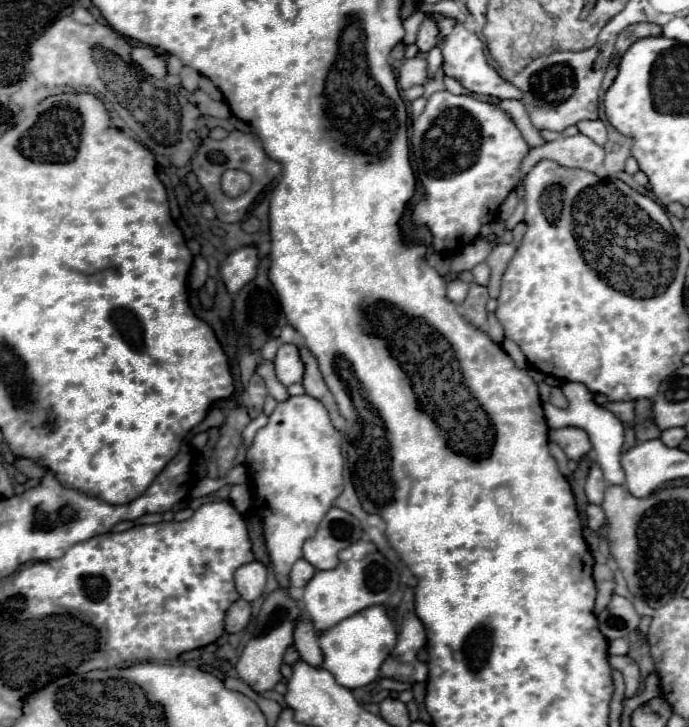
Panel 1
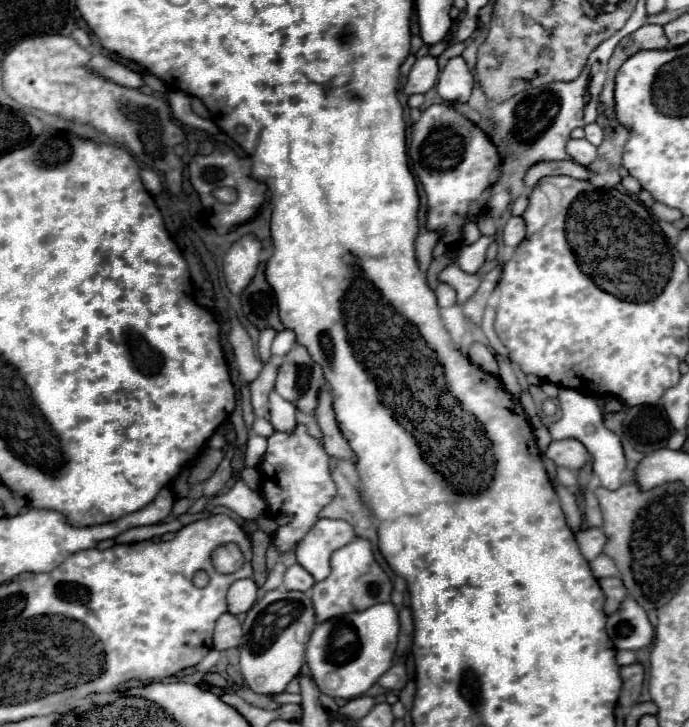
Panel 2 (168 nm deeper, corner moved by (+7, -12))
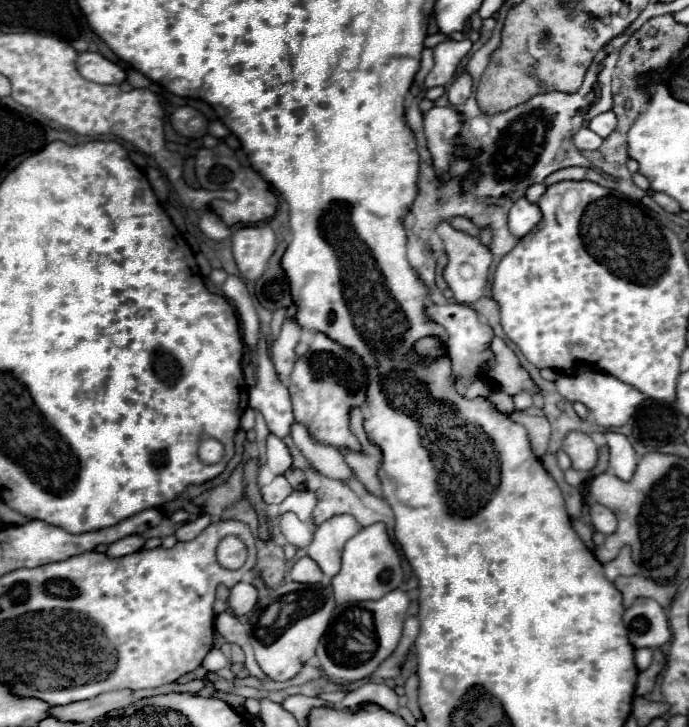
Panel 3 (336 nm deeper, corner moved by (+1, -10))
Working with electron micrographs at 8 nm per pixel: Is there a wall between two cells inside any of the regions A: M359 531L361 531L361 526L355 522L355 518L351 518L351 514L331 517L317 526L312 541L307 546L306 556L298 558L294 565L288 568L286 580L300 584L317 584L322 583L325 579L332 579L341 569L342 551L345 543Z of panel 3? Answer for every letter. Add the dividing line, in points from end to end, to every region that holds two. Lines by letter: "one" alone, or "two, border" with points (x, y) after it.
A: two, border (306, 556), (308, 555), (318, 565), (325, 578)

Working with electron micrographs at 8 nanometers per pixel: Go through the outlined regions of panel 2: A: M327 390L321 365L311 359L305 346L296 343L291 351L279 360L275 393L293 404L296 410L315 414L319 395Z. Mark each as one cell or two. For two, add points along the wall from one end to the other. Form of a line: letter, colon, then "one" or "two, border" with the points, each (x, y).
A: one

